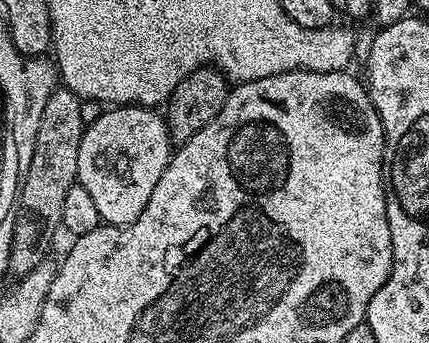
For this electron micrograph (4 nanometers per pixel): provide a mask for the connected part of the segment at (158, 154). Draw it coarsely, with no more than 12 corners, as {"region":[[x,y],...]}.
{"region":[[113,105],[85,125],[79,186],[129,226],[174,143],[163,113]]}

